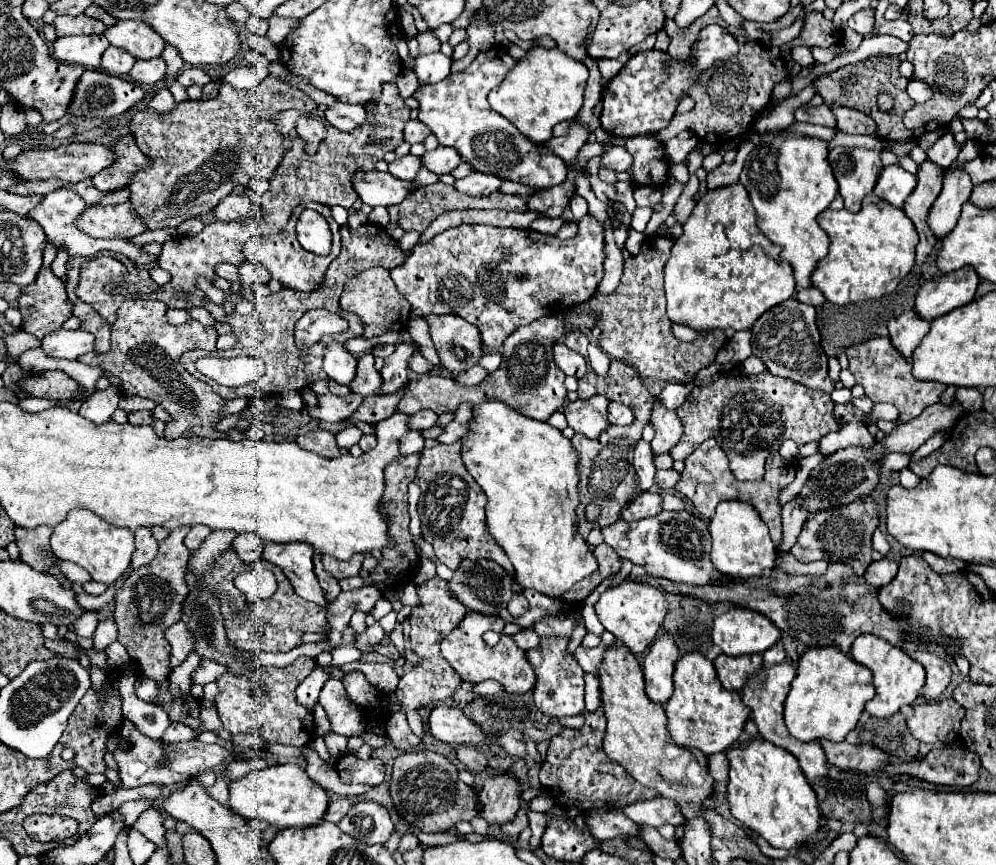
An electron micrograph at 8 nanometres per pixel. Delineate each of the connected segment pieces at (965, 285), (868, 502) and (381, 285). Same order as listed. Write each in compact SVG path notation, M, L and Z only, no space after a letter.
M964 266L950 274L940 274L924 282L918 290L916 312L926 320L948 314L950 310L972 302L978 284L980 276L976 276L974 268L970 266Z
M872 496L864 498L864 502L850 502L850 506L836 506L836 510L820 510L820 514L810 514L798 542L792 546L792 554L800 562L826 560L848 564L858 576L864 576L866 568L872 562L872 534L880 524L878 504Z
M368 268L354 276L340 298L340 308L352 312L364 324L364 338L376 338L386 332L402 332L410 320L410 302L396 290L396 284L390 278L390 272L384 268Z

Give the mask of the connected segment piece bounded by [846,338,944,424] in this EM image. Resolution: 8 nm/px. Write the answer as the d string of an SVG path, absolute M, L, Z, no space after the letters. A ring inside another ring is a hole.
M872 338L864 344L850 346L846 350L848 362L850 362L850 372L856 378L856 384L860 384L866 390L866 396L872 402L888 402L898 408L898 420L896 424L904 424L920 416L920 412L930 406L940 402L940 396L944 392L944 386L940 382L920 382L912 376L912 366L906 358L900 358L896 354L896 348L892 346L890 338Z

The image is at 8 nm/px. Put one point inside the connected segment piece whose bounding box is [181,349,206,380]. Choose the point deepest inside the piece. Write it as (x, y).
(188, 358)

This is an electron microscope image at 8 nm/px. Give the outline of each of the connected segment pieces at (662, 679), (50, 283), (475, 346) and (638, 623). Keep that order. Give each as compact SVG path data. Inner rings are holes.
M664 632L648 650L644 658L644 678L646 678L646 694L664 704L672 696L672 672L680 652L676 650L674 636Z
M42 268L36 280L22 288L18 304L22 314L22 330L40 340L46 334L60 330L72 316L72 302L66 296L64 282L56 278L50 268Z
M426 316L434 346L440 354L440 364L448 372L466 372L478 364L484 356L484 344L480 344L480 330L464 322L464 318Z
M624 580L622 584L604 590L594 608L596 608L596 614L598 614L600 622L604 624L604 628L608 632L612 632L616 638L620 638L630 648L630 652L640 654L656 638L656 634L662 626L662 620L668 612L668 602L660 588L656 588L652 584L644 584L644 582Z

